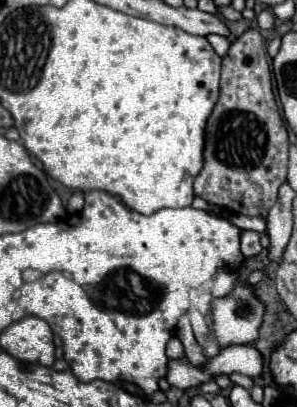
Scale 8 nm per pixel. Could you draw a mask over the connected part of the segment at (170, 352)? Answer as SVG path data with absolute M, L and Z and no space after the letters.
M171 338L169 342L167 342L167 356L171 358L171 360L181 360L181 358L185 358L185 352L183 352L183 344L181 344L181 340L179 338Z

